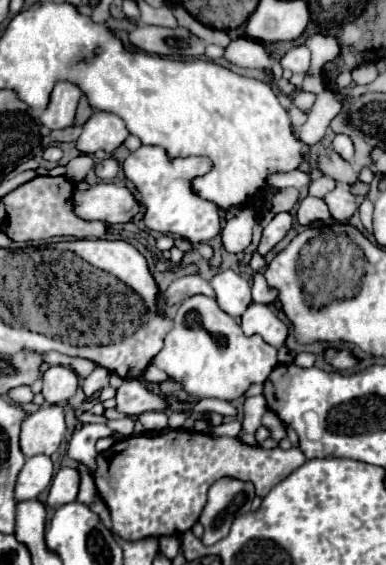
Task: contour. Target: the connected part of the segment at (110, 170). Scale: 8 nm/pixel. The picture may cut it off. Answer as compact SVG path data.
M105 159L95 165L95 175L99 179L113 179L117 175L117 171L119 171L119 163L115 159Z

